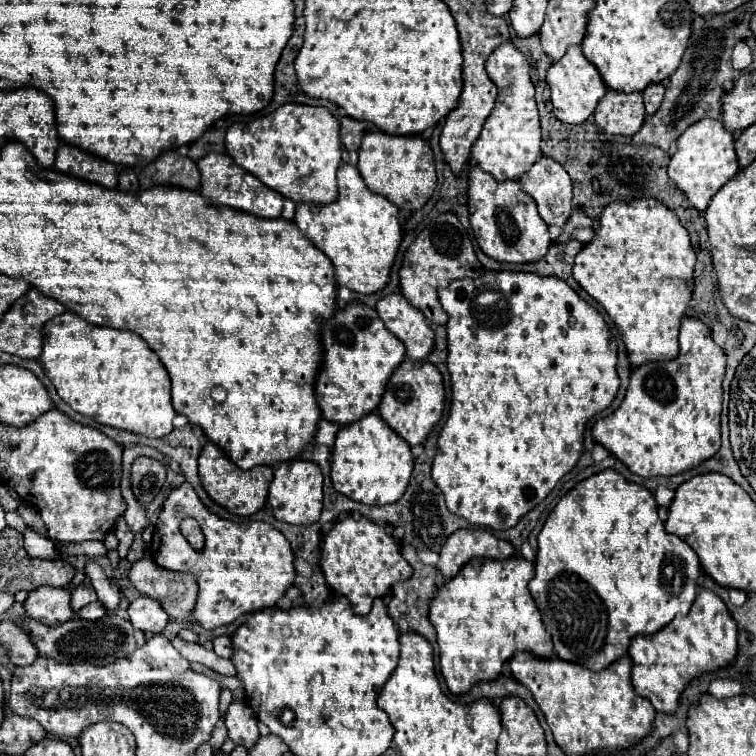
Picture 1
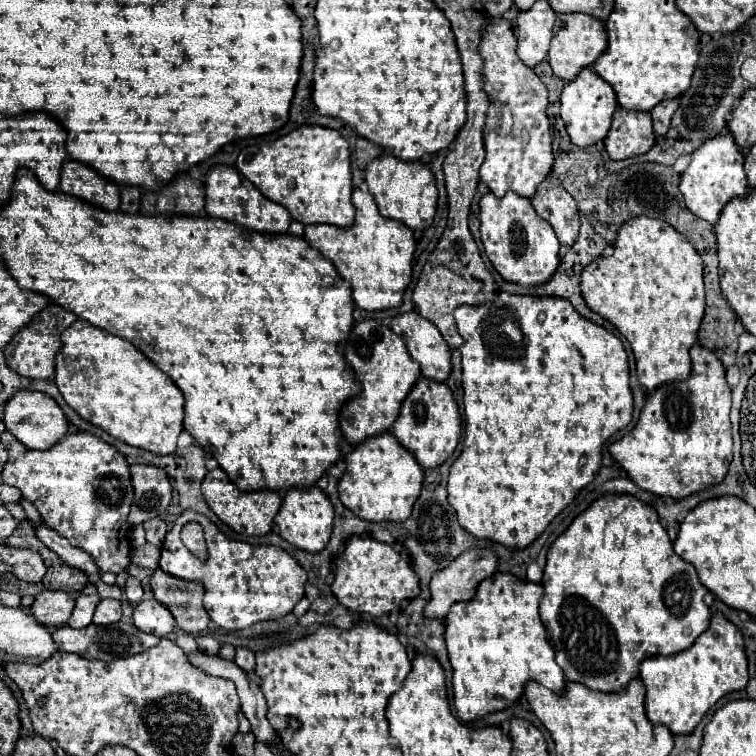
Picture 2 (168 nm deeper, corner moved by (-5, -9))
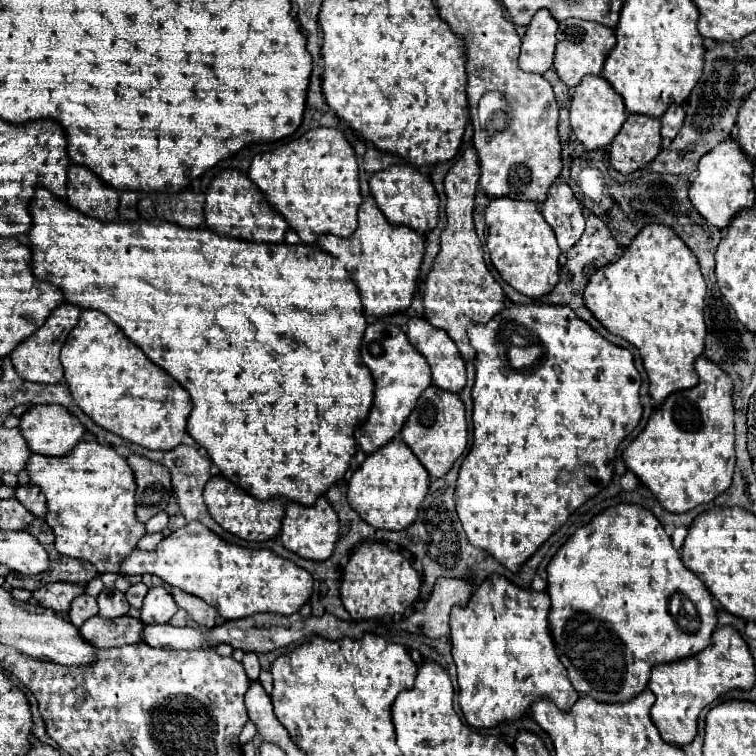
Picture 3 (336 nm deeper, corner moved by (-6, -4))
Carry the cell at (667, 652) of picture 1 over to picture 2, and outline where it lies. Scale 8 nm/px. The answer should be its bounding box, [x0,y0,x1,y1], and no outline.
[640,612,748,734]

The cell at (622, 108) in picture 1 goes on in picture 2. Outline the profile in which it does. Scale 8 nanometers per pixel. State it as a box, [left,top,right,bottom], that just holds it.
[604,108,656,160]

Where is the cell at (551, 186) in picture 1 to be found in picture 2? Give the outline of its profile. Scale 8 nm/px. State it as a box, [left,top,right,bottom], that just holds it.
[530,176,580,246]

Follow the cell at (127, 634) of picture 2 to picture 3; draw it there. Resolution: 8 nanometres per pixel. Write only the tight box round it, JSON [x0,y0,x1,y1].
[81,615,143,649]

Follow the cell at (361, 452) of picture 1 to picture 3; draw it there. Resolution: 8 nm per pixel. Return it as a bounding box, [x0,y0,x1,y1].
[349,439,429,531]

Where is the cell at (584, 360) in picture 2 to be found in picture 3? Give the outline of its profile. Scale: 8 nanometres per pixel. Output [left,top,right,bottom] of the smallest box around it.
[455,303,643,573]

